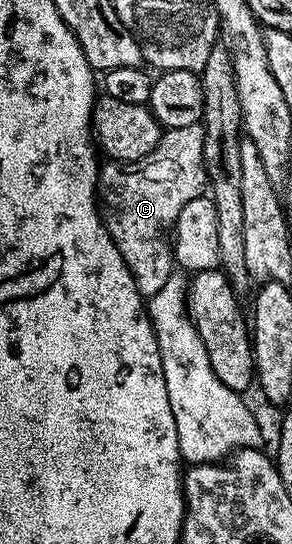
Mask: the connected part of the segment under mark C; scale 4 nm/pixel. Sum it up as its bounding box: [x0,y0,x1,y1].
[97,123,207,298]

